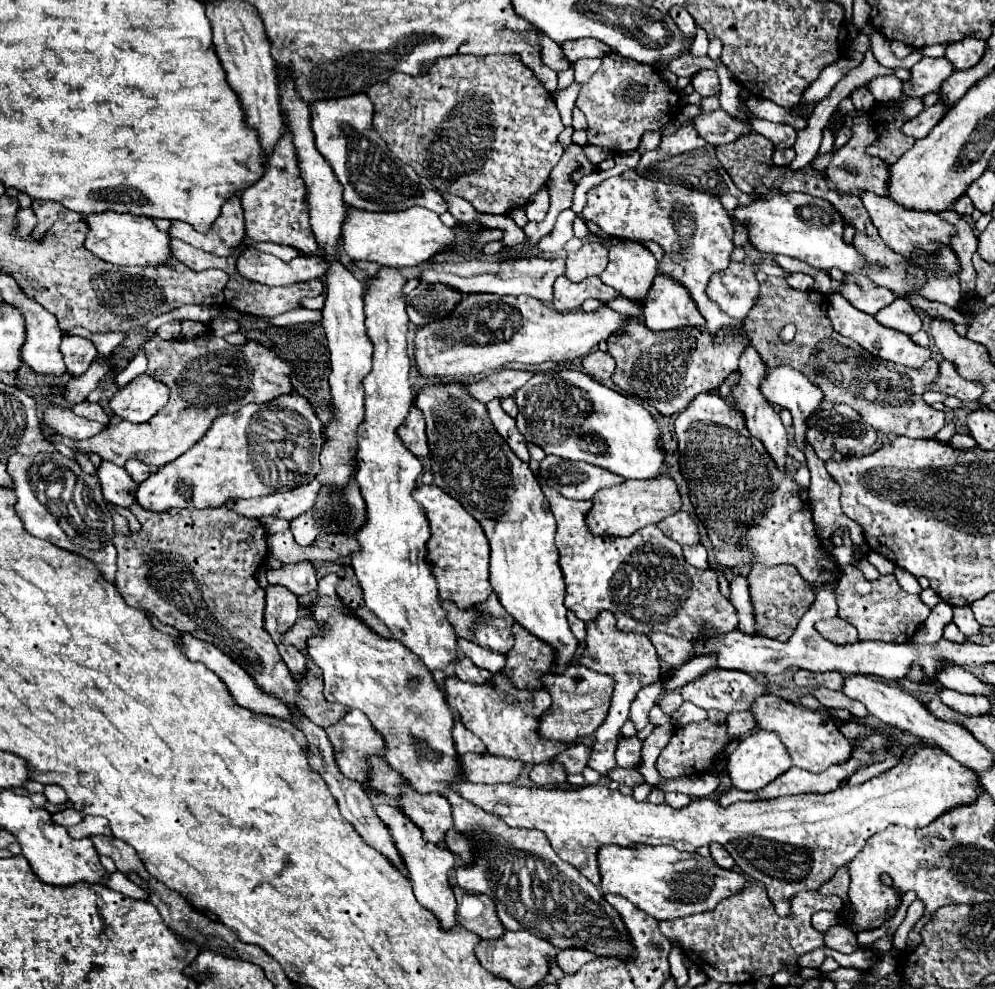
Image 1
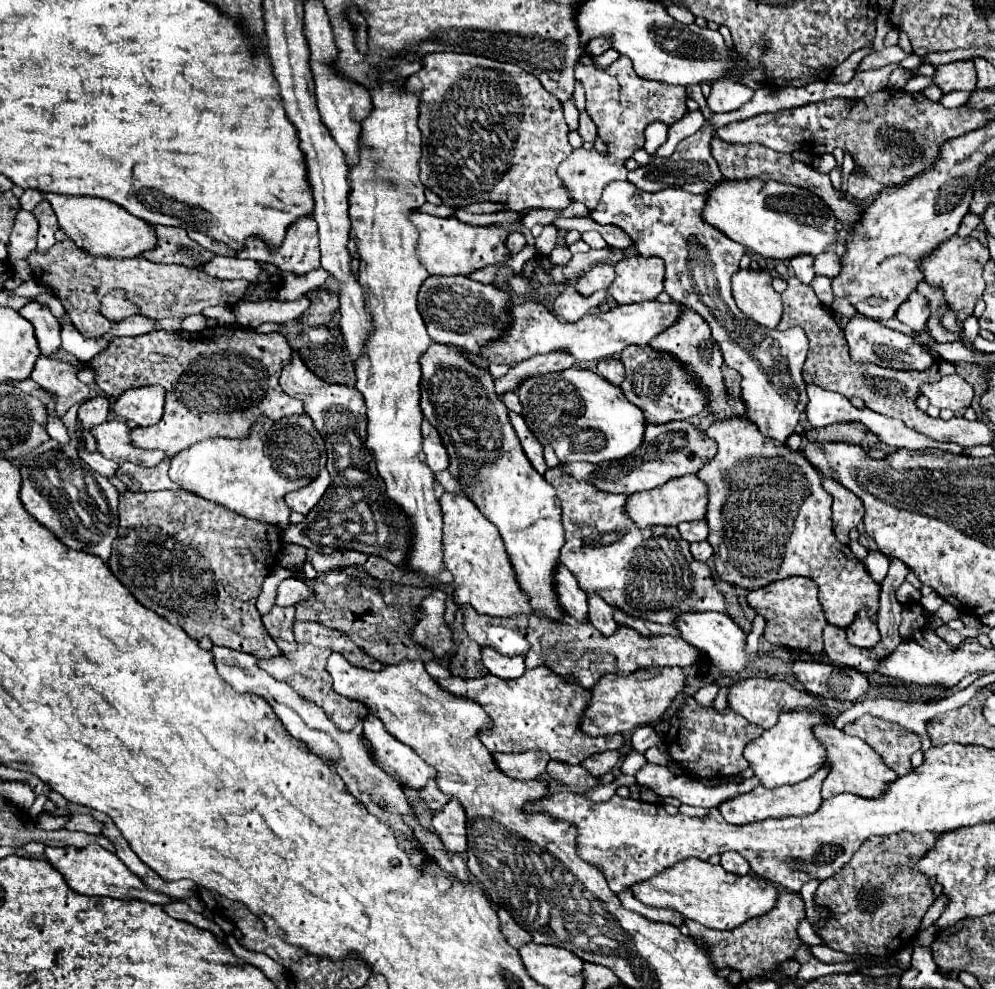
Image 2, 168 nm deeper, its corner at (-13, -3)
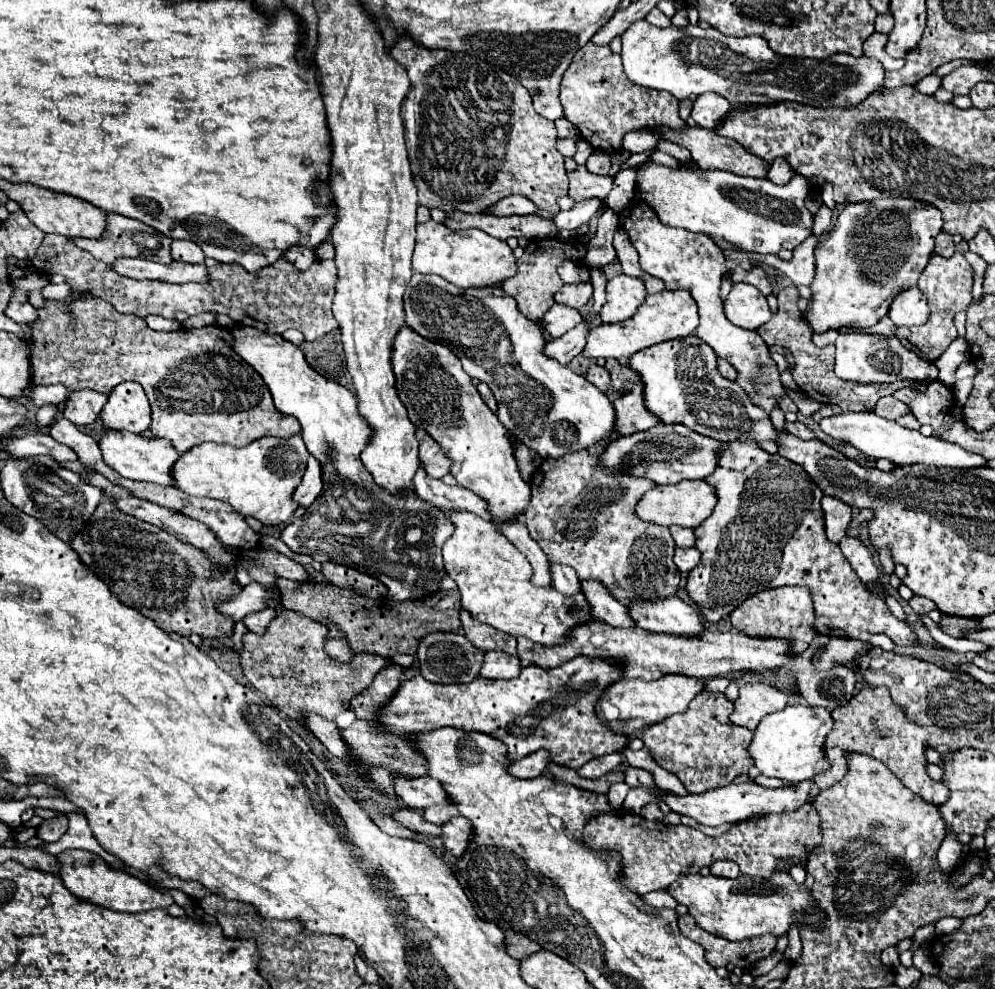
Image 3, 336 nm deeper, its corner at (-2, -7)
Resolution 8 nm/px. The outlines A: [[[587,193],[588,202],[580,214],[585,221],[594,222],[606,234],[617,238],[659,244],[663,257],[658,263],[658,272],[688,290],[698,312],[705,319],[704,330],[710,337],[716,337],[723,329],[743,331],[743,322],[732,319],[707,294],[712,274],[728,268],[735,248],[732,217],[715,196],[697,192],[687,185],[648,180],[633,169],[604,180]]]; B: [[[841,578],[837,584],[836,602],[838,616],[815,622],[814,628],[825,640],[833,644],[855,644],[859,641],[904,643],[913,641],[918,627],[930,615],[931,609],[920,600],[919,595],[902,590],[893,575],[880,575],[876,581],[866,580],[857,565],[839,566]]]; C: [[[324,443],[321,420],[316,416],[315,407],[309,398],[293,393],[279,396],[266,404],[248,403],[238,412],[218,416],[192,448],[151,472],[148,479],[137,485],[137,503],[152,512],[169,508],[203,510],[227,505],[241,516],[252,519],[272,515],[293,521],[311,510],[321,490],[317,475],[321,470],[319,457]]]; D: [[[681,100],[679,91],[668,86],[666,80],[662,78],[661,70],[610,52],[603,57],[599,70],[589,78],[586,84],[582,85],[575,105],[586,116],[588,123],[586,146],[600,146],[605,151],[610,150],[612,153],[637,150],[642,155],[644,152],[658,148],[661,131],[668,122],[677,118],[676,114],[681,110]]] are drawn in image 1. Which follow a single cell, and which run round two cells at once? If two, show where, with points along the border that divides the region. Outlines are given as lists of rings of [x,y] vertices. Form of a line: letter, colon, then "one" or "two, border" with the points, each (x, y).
A: one
B: two, border (837, 617), (845, 620), (856, 631), (856, 636), (859, 640)
C: two, border (316, 478), (314, 477), (306, 483), (291, 489), (234, 499), (226, 504)
D: two, border (660, 131), (647, 131), (640, 138), (637, 149)

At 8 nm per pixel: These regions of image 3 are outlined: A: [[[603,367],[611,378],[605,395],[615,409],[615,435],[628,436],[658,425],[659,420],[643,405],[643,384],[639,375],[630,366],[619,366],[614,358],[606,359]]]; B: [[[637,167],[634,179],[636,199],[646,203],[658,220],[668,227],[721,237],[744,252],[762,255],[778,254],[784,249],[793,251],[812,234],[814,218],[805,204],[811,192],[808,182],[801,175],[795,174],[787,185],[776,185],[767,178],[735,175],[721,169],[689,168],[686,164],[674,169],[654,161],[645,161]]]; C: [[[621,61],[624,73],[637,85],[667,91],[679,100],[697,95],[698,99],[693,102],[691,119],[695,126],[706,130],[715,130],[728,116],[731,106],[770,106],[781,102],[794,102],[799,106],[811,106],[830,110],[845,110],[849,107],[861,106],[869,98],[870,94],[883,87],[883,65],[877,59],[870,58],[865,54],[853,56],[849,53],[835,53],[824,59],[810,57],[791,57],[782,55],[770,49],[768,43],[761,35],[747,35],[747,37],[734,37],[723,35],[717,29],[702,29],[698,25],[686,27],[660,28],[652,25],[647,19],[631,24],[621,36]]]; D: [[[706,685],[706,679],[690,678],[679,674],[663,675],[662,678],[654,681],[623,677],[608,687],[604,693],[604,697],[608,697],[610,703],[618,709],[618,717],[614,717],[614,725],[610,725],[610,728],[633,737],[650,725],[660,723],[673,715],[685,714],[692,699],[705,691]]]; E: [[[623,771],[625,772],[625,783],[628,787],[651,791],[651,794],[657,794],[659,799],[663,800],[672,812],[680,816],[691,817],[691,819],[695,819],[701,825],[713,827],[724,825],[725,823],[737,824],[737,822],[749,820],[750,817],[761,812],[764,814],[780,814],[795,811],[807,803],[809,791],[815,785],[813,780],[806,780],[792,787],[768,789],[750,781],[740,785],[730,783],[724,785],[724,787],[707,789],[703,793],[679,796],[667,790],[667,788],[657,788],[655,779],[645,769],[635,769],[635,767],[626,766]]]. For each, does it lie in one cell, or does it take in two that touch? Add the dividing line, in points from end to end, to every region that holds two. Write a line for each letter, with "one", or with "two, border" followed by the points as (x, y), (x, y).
A: one
B: one
C: two, border (698, 96), (710, 91), (719, 94), (731, 105)
D: one
E: one

